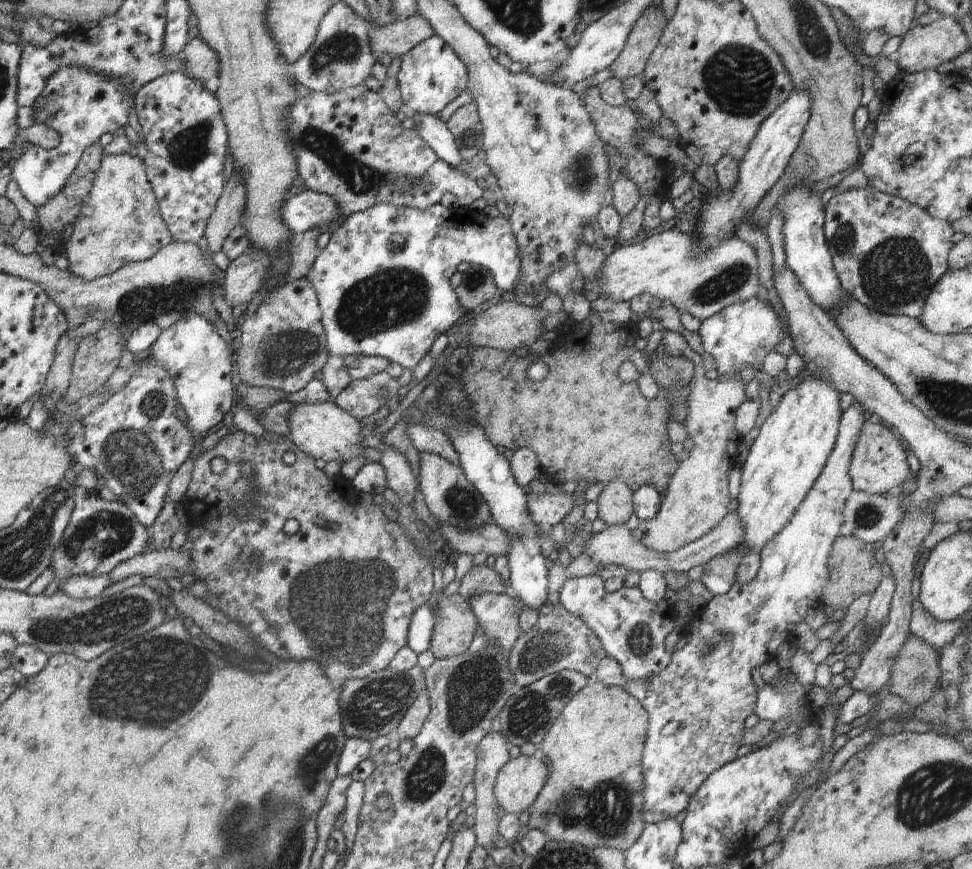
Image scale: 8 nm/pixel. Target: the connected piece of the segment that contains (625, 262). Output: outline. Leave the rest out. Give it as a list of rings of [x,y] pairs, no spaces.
[[[670,229],[654,234],[650,238],[611,246],[604,266],[598,272],[598,288],[600,288],[598,294],[601,298],[614,302],[629,302],[636,296],[650,294],[660,299],[664,305],[673,305],[680,313],[690,314],[702,322],[728,306],[756,298],[761,284],[758,267],[756,252],[738,236],[724,238],[718,246],[710,246],[708,250],[698,250],[698,236],[695,233],[684,234]]]

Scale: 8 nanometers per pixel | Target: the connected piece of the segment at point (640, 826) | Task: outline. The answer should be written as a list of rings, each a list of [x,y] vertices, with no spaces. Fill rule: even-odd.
[[[593,679],[574,694],[548,730],[544,741],[537,746],[542,751],[541,758],[550,764],[552,773],[528,810],[530,820],[526,826],[529,830],[540,830],[550,840],[554,838],[590,848],[600,846],[624,852],[635,844],[646,826],[642,819],[642,754],[647,740],[648,718],[644,706],[620,686],[606,687]],[[574,812],[578,816],[586,816],[588,822],[574,822]]]

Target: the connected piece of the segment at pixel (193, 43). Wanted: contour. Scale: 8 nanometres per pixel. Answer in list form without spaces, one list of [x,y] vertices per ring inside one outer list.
[[[196,37],[190,40],[182,55],[186,60],[186,70],[192,79],[205,82],[214,76],[219,76],[220,58],[202,38]]]

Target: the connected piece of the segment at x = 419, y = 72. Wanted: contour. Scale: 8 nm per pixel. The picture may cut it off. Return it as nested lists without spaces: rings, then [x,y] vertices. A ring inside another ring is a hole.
[[[435,35],[402,55],[396,79],[405,109],[440,116],[442,110],[467,88],[468,72],[452,48]]]

